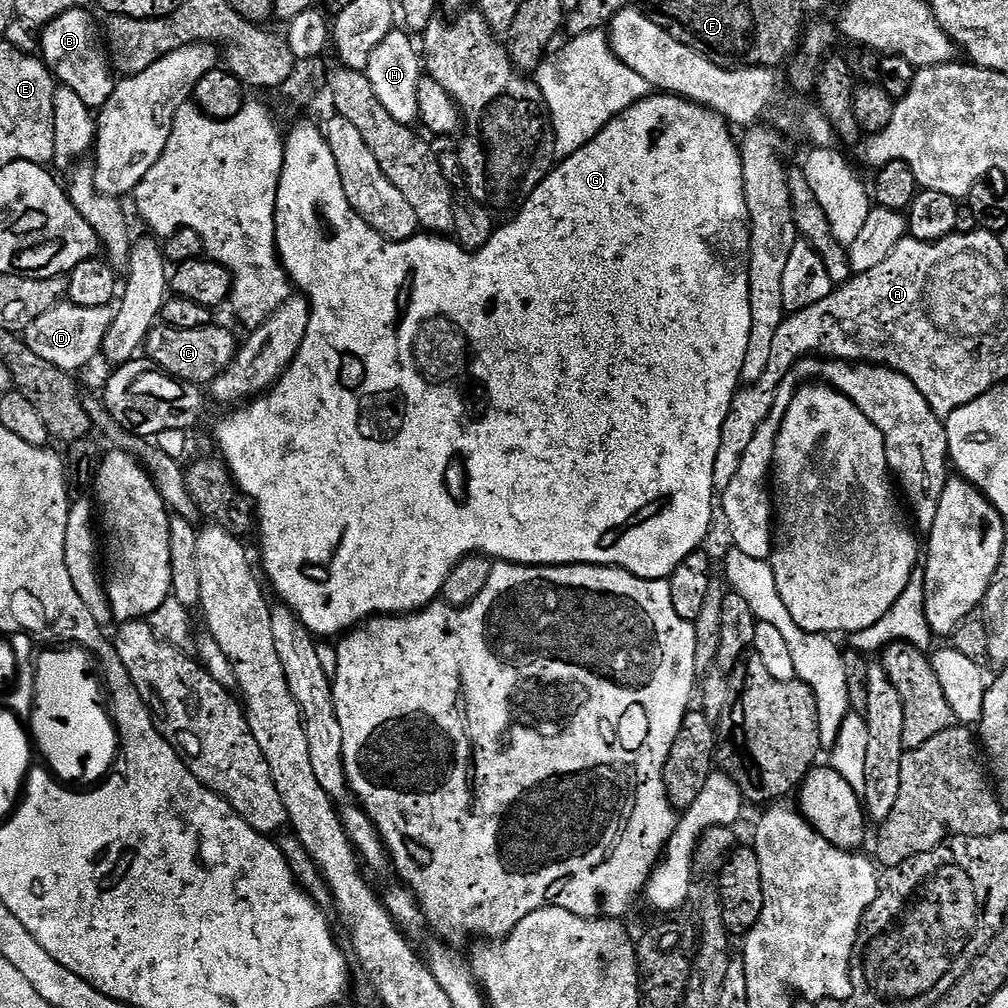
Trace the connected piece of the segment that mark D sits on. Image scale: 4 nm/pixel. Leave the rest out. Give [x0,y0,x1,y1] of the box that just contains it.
[22,302,115,374]

